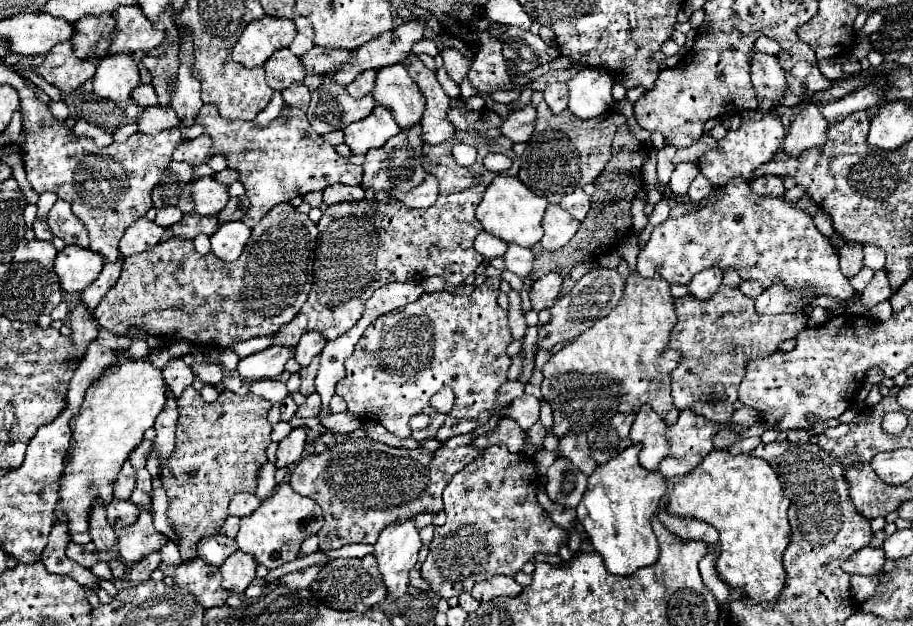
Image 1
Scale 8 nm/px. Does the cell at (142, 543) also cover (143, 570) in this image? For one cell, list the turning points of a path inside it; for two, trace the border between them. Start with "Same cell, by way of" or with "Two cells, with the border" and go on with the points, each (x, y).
Two cells, with the border (129, 566), (139, 563), (141, 562), (141, 560), (143, 560), (143, 558), (150, 556), (153, 552), (159, 551)

